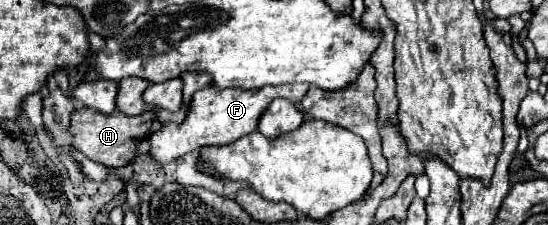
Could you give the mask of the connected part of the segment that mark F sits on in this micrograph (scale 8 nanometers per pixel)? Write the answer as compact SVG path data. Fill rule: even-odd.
M279 85L279 87L266 86L261 89L237 89L237 87L205 87L193 95L193 105L187 109L183 123L165 123L161 131L155 131L147 143L149 153L159 163L169 163L185 153L193 151L199 153L207 145L227 145L231 141L237 141L239 137L245 137L253 133L259 125L259 117L277 97L287 97L291 101L301 99L307 93L309 85Z

